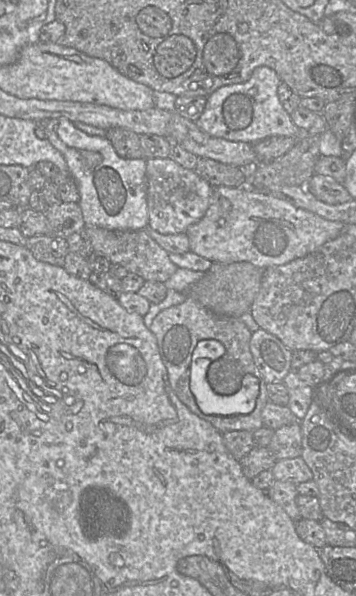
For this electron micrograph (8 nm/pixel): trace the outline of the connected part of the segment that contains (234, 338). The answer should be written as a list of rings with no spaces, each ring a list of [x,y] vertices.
[[[187,297],[182,303],[162,310],[154,318],[150,330],[156,337],[172,390],[194,414],[208,421],[222,434],[240,430],[254,432],[264,426],[261,413],[268,401],[263,401],[260,409],[254,409],[247,415],[206,415],[199,408],[190,389],[193,352],[200,341],[207,339],[218,340],[226,349],[224,356],[212,362],[208,370],[208,382],[215,393],[221,396],[234,395],[240,390],[242,380],[246,375],[261,375],[250,351],[250,340],[253,333],[240,318],[217,315],[194,299]]]

